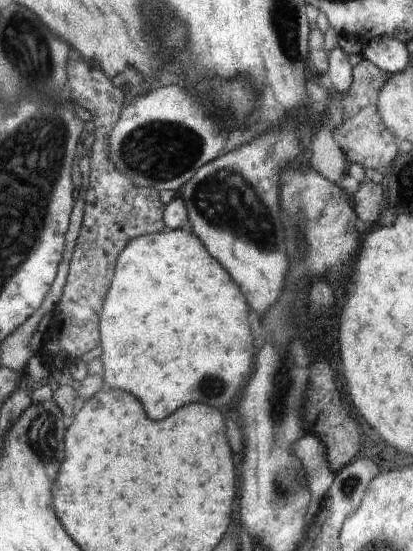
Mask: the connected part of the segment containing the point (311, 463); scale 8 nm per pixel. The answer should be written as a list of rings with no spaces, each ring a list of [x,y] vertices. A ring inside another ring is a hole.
[[[305,435],[298,439],[292,447],[292,453],[301,460],[306,471],[308,485],[312,491],[309,519],[315,519],[323,496],[333,481],[334,474],[326,464],[324,445],[317,436]]]

